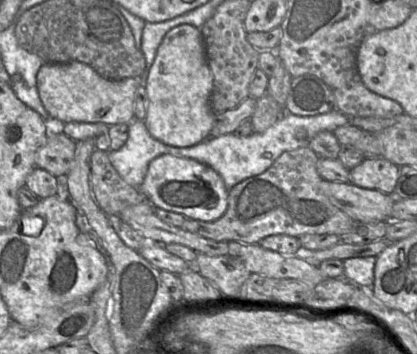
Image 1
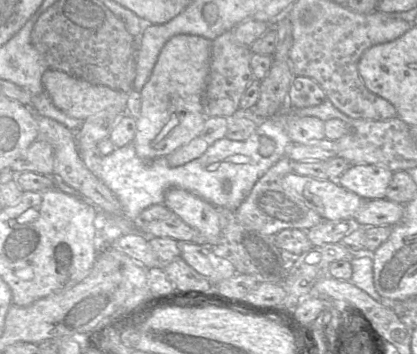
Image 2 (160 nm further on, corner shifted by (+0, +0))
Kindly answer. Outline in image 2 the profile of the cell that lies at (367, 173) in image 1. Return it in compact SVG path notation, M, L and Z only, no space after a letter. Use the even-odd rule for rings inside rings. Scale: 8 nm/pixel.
M351 165L337 182L366 200L386 198L393 172L377 165Z

